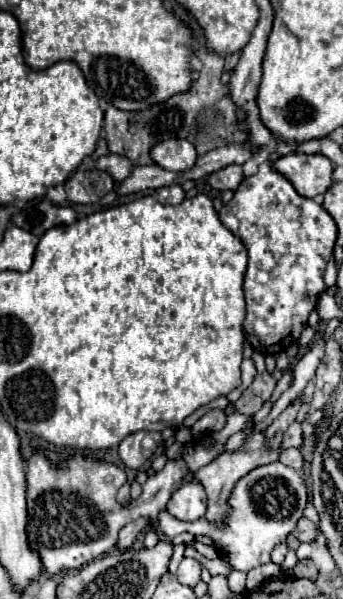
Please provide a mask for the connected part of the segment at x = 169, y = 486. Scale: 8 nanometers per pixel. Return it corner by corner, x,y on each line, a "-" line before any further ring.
36,448
36,452
26,460
30,546
40,554
48,574
80,568
114,550
118,544
118,532
128,522
140,516
156,518
166,508
186,474
188,466
184,460
168,460
160,472
148,476
138,500
132,500
128,506
120,506
116,502
116,492
126,482
126,472
120,466
86,458
80,452
72,452
64,464
54,466
40,448

